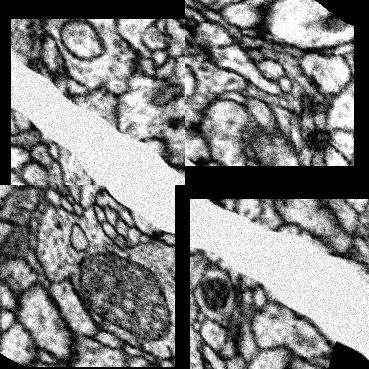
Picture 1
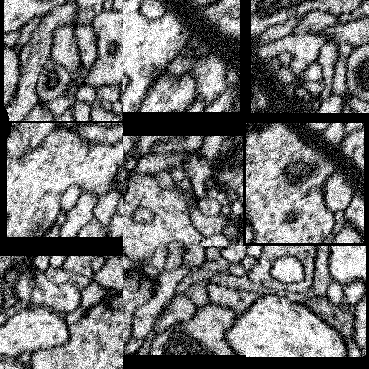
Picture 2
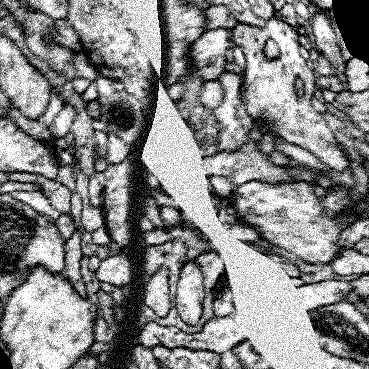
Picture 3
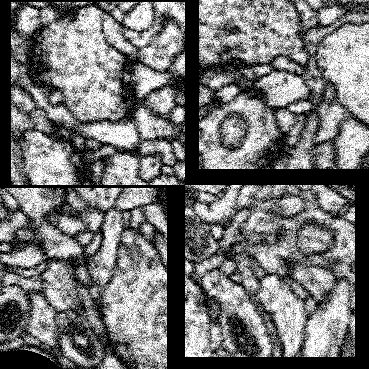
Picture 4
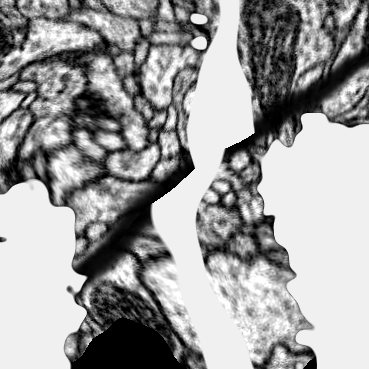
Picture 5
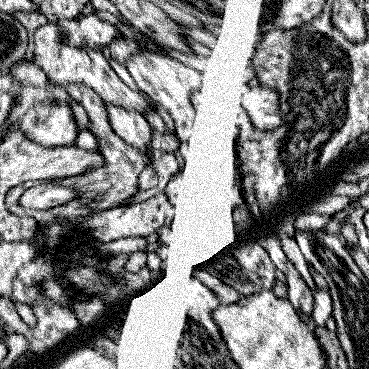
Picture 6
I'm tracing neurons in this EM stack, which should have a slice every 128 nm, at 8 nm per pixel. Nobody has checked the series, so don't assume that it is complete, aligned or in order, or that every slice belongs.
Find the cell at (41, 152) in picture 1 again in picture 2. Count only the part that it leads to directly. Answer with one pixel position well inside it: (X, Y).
(181, 309)

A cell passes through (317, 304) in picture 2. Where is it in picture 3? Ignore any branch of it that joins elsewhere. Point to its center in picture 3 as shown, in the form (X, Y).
(83, 368)

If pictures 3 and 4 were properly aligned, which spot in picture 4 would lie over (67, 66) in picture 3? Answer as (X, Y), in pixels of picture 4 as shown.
(238, 305)

